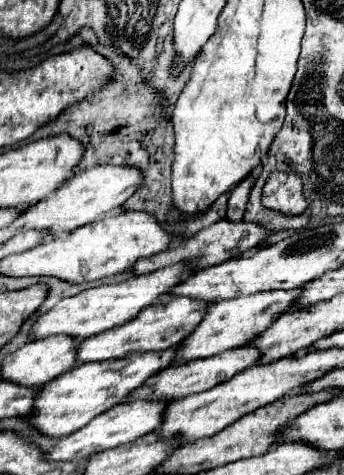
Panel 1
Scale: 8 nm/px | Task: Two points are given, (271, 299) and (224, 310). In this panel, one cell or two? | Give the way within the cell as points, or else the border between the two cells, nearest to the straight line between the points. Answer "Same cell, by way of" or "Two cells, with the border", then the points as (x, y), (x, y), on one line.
Same cell, by way of (247, 308)

